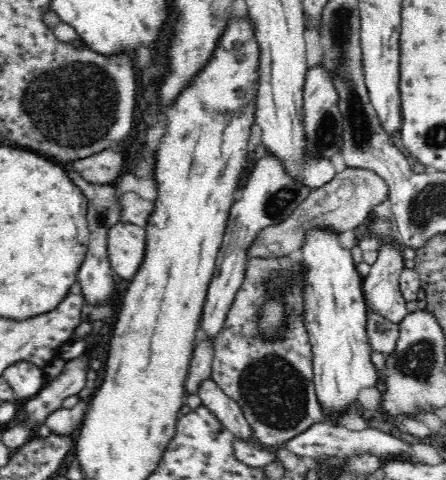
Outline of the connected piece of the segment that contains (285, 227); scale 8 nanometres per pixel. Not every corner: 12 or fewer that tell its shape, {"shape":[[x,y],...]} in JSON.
{"shape":[[346,168],[312,190],[290,218],[265,227],[249,255],[298,251],[310,227],[354,231],[389,186]]}

